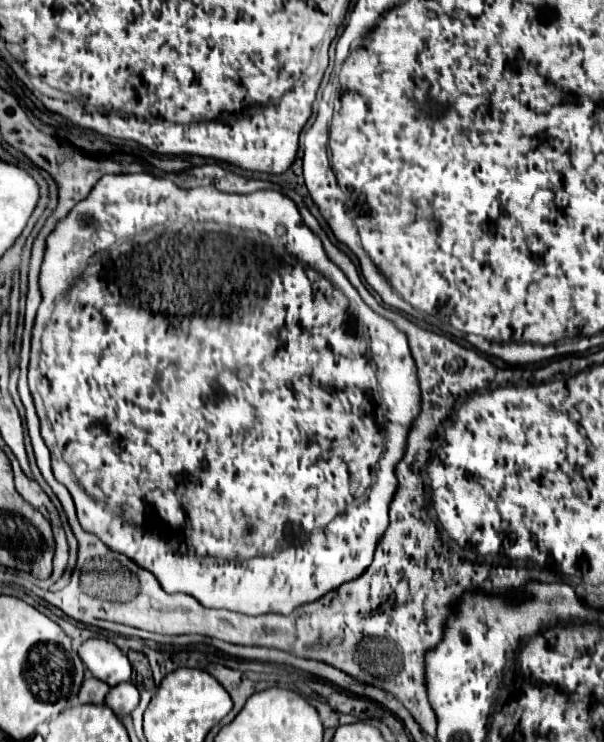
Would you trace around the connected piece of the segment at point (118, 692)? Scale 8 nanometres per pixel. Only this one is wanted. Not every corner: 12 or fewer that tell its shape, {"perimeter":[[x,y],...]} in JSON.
{"perimeter":[[131,684],[111,688],[105,704],[119,716],[129,716],[139,704]]}

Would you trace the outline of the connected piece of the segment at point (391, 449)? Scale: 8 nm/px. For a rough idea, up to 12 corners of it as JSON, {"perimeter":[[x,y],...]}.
{"perimeter":[[107,174],[29,390],[203,606],[373,560],[405,332],[289,196]]}

